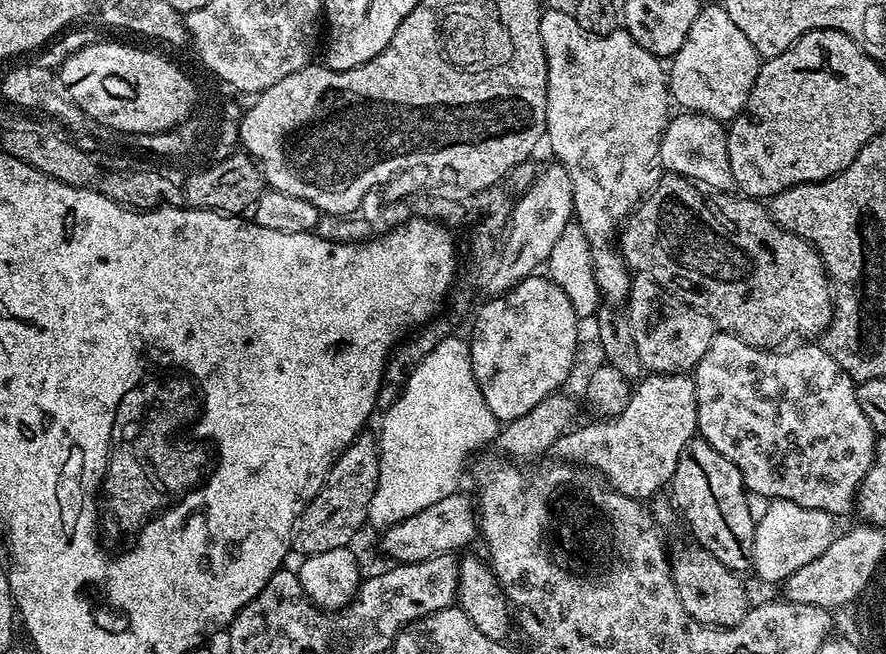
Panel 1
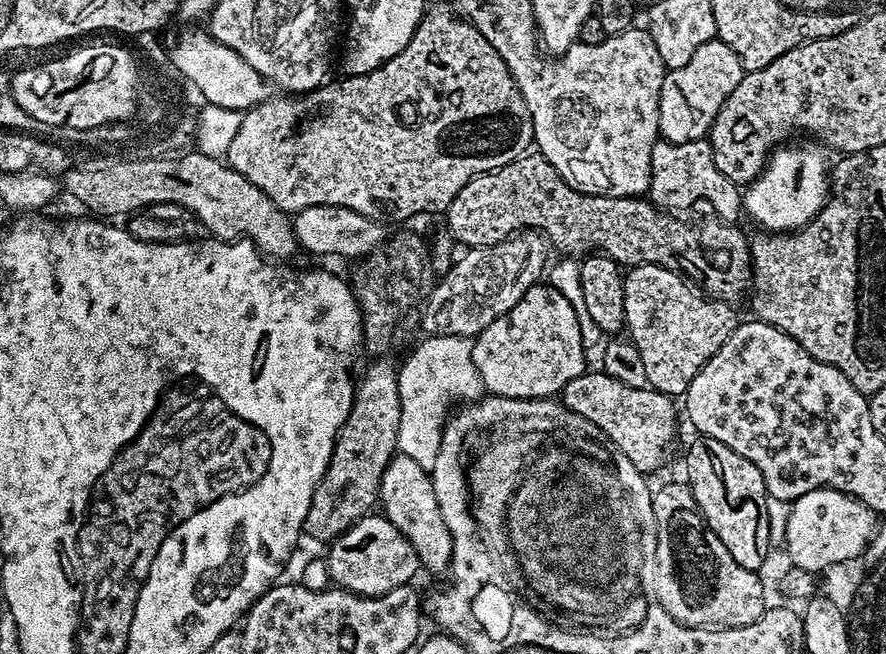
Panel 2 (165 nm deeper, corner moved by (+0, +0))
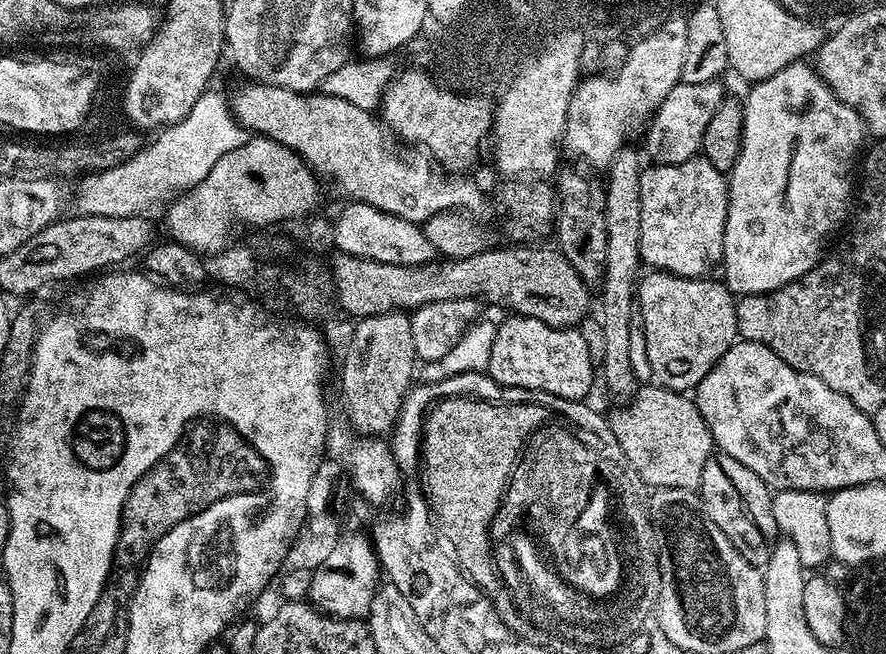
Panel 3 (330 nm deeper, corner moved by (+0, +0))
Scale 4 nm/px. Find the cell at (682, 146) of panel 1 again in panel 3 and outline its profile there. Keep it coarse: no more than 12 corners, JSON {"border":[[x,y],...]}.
{"border":[[702,154],[640,174],[640,259],[704,278],[728,180]]}

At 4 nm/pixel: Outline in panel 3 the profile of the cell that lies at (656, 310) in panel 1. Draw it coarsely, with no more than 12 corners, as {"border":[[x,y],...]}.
{"border":[[652,270],[652,380],[691,393],[738,339],[727,283]]}

